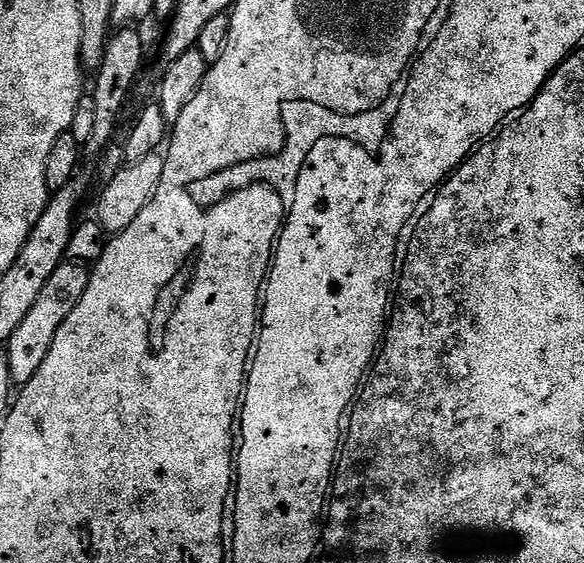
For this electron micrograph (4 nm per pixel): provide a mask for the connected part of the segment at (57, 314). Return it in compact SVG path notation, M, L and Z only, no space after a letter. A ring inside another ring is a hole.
M65 262L58 266L58 270L54 270L50 282L46 282L46 286L42 286L42 294L38 294L38 302L34 302L30 314L26 314L22 326L18 326L18 330L14 330L14 334L8 339L6 345L13 385L28 384L30 378L34 378L34 374L38 374L38 366L42 366L42 362L46 362L46 354L50 354L50 346L54 346L54 334L58 334L62 322L66 322L66 318L70 318L74 306L78 306L78 302L82 302L82 294L86 294L89 275L89 269L85 265L79 262Z

